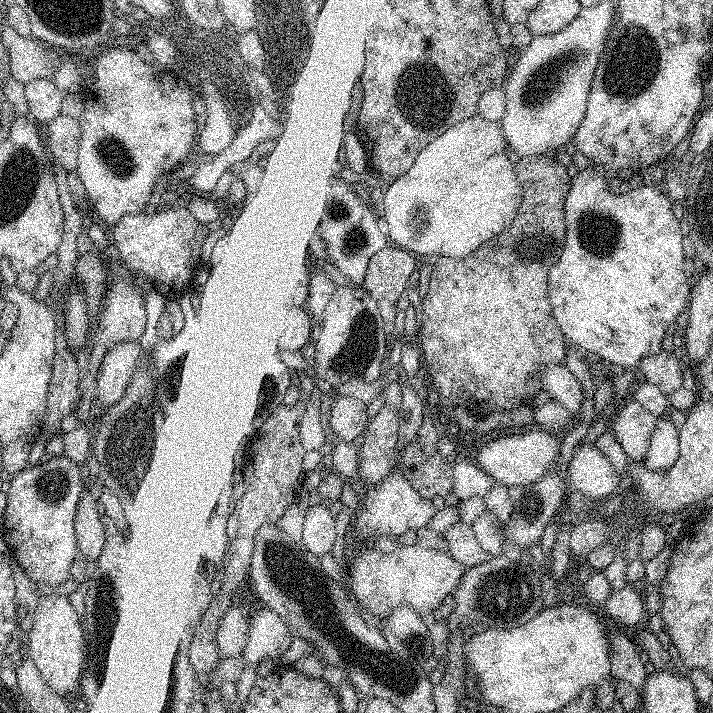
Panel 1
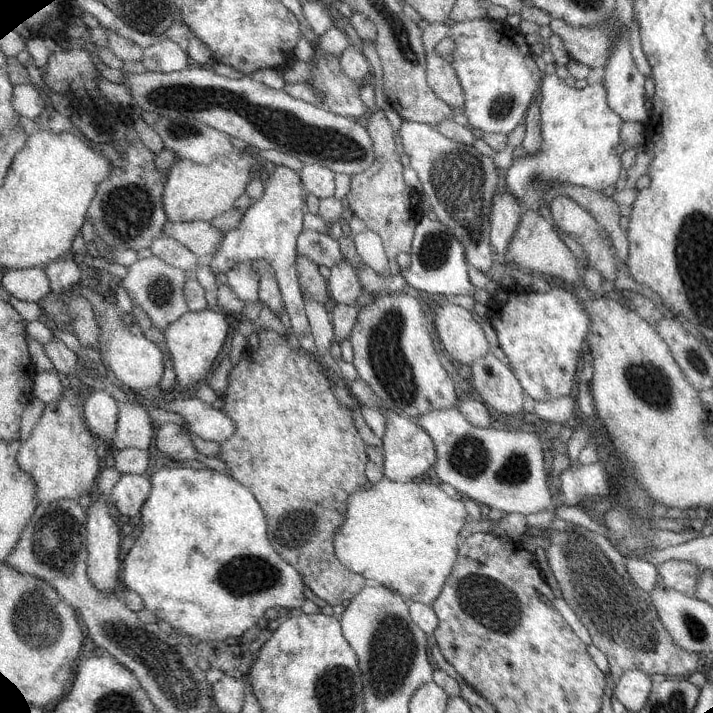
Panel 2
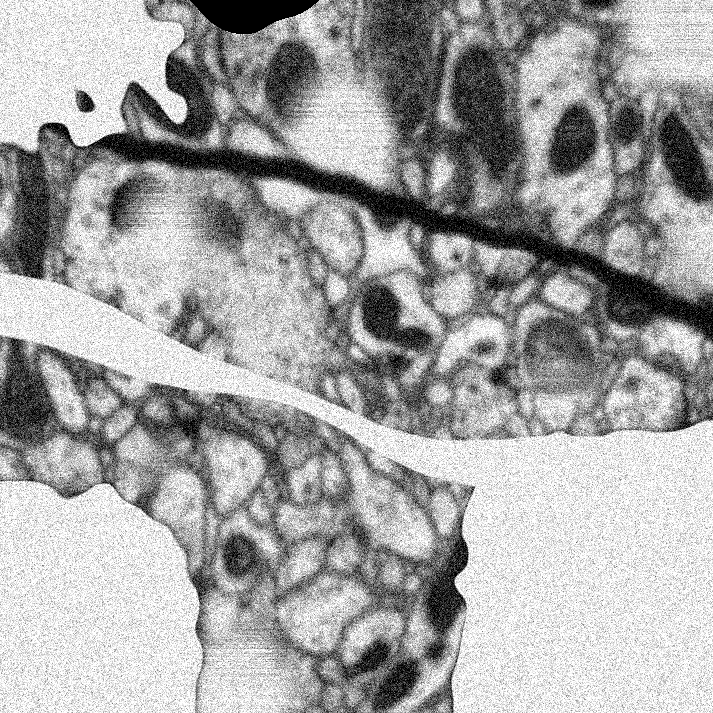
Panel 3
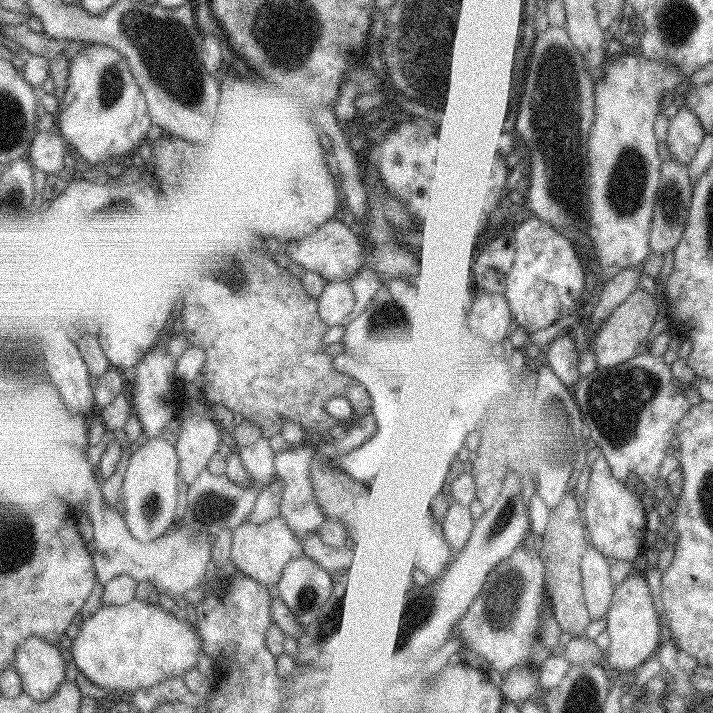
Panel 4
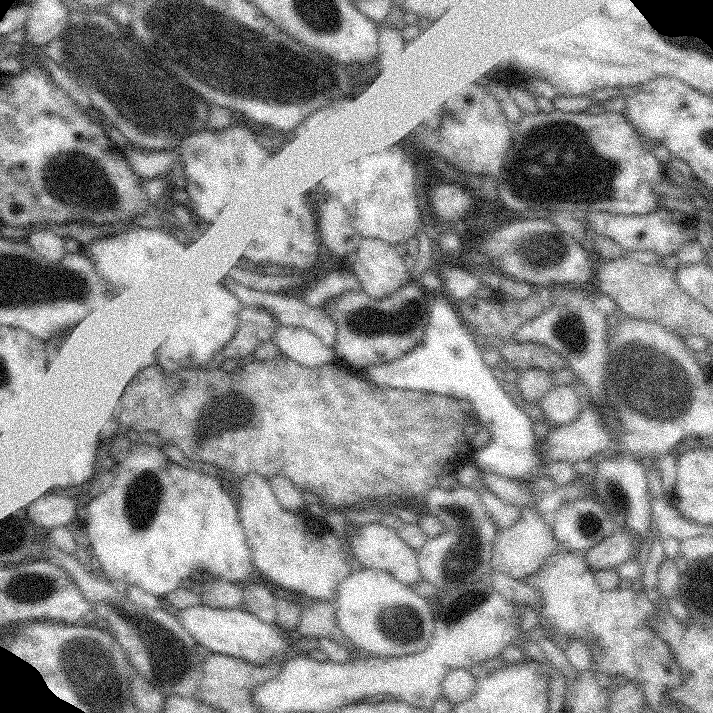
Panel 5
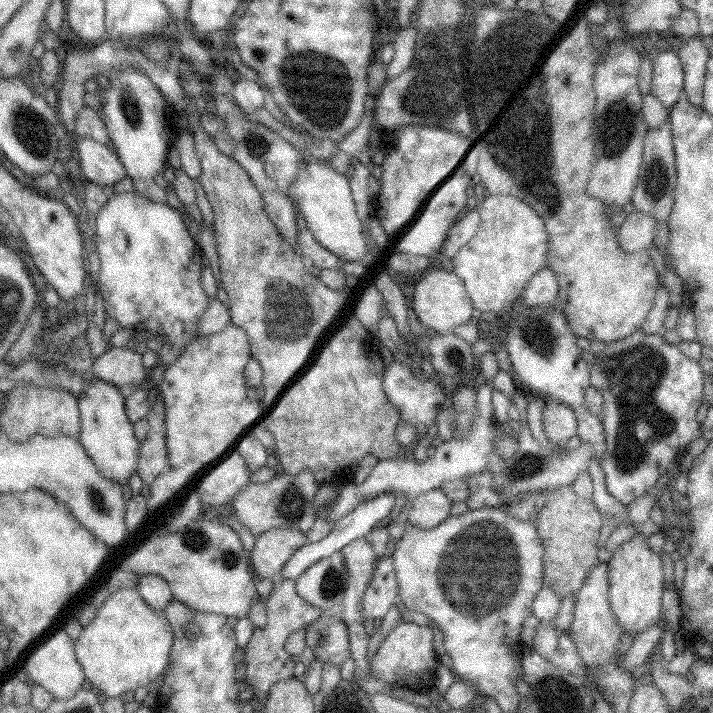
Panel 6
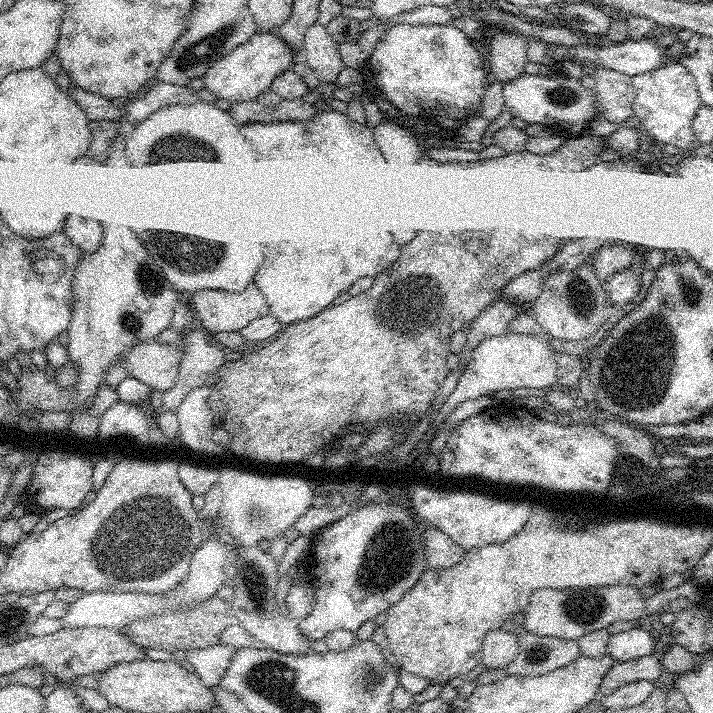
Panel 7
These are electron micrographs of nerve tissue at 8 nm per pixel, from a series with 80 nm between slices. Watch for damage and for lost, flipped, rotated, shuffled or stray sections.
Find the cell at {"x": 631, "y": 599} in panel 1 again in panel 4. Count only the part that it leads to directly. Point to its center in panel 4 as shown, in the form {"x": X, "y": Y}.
{"x": 120, "y": 590}

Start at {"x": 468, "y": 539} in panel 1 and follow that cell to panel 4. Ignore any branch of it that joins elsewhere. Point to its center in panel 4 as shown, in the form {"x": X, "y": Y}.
{"x": 267, "y": 507}

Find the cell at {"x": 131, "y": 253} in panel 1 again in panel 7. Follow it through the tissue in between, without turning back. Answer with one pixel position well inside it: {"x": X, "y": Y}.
{"x": 472, "y": 503}

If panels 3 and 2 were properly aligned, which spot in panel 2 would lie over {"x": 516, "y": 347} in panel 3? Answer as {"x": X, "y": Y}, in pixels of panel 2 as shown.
{"x": 448, "y": 231}

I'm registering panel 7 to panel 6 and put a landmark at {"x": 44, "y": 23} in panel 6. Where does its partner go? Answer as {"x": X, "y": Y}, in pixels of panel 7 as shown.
{"x": 635, "y": 11}

